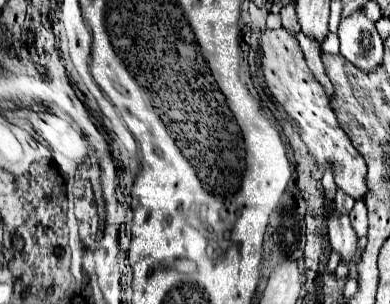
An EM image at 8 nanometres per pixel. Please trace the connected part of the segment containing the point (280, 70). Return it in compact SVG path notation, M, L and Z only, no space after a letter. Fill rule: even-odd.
M283 27L277 31L265 31L261 37L261 53L263 53L263 57L261 57L263 79L269 87L269 91L273 93L273 97L279 101L279 105L291 117L303 143L309 147L309 153L313 155L315 163L323 169L333 171L335 183L341 191L345 191L353 199L363 199L365 193L369 191L367 179L365 179L367 177L365 159L351 145L345 131L339 127L335 113L329 107L329 95L325 93L325 87L311 73L297 37Z

